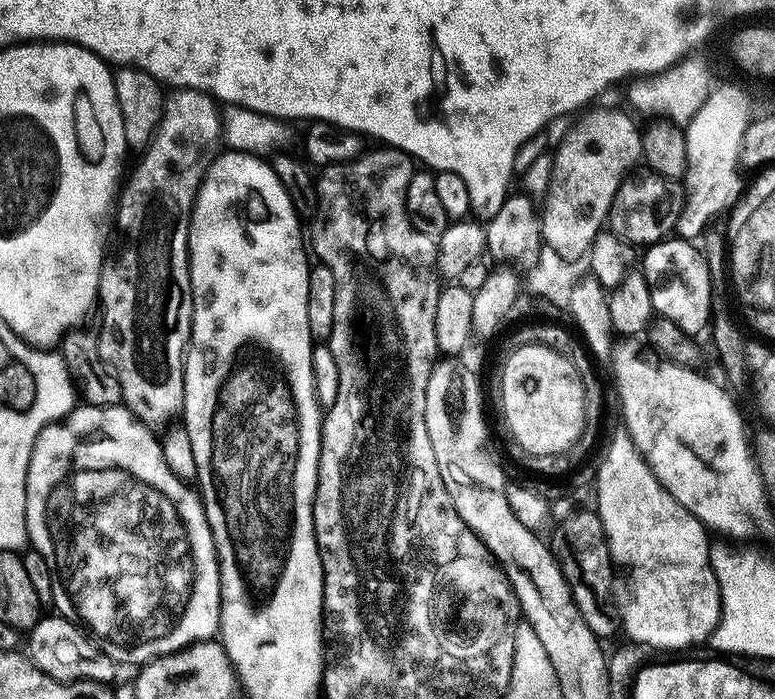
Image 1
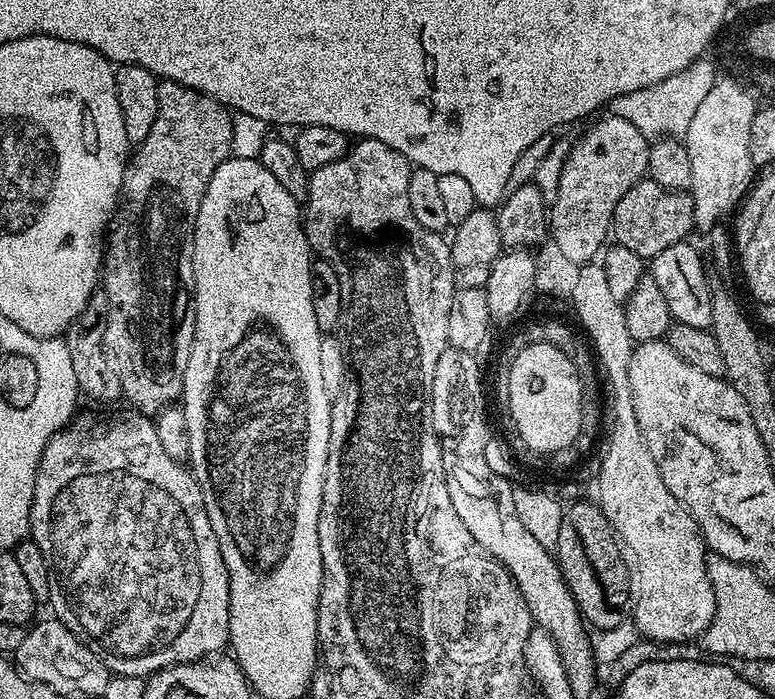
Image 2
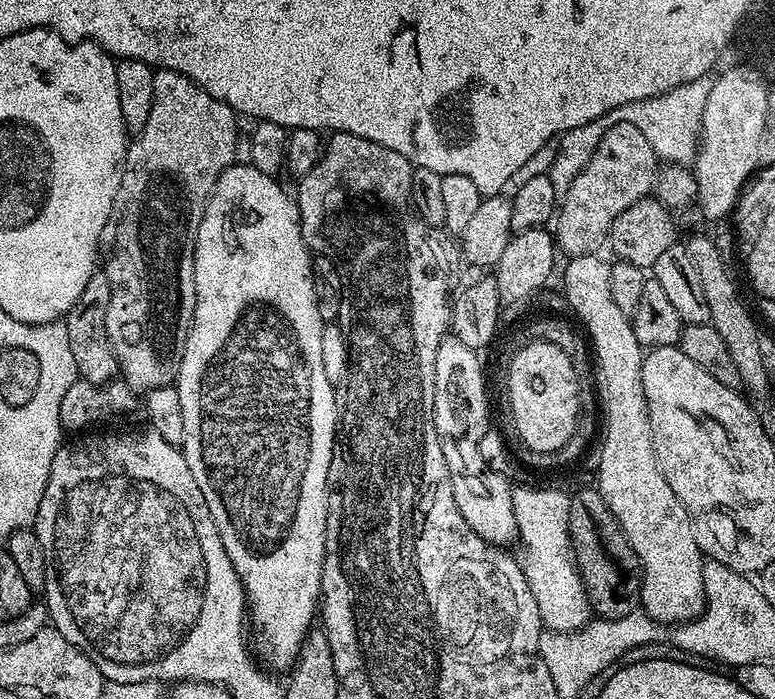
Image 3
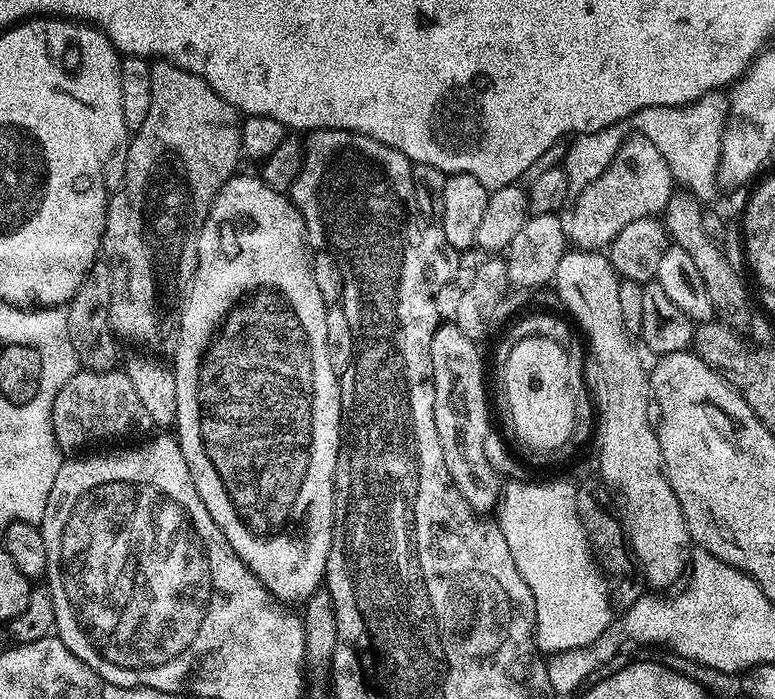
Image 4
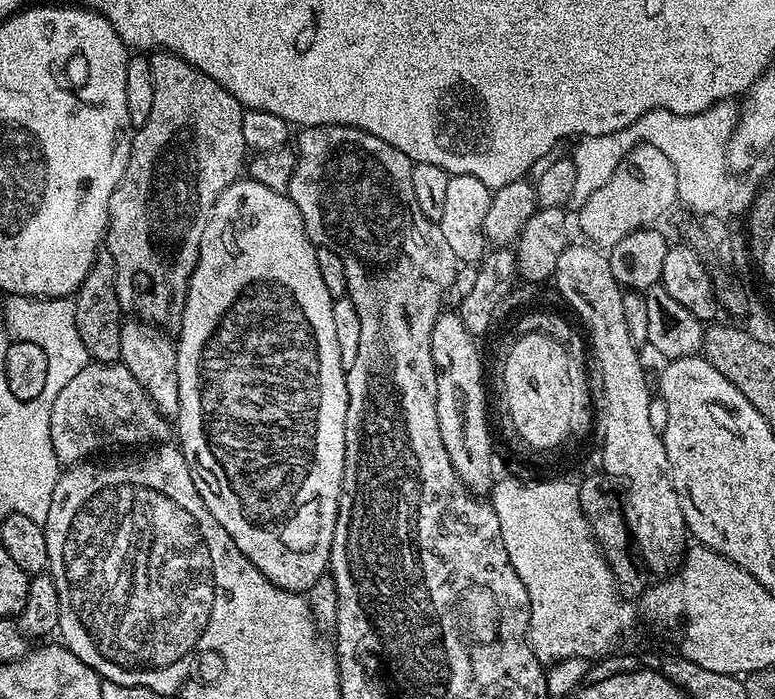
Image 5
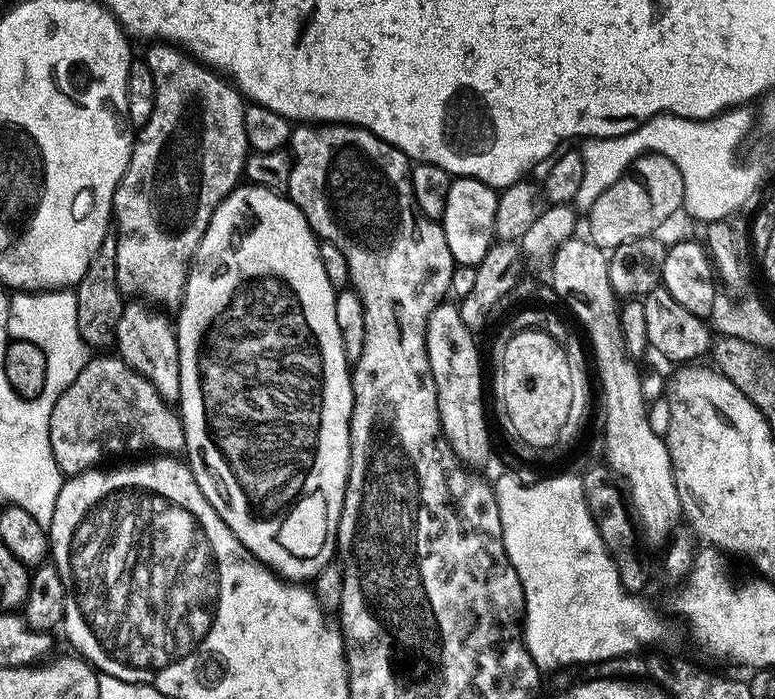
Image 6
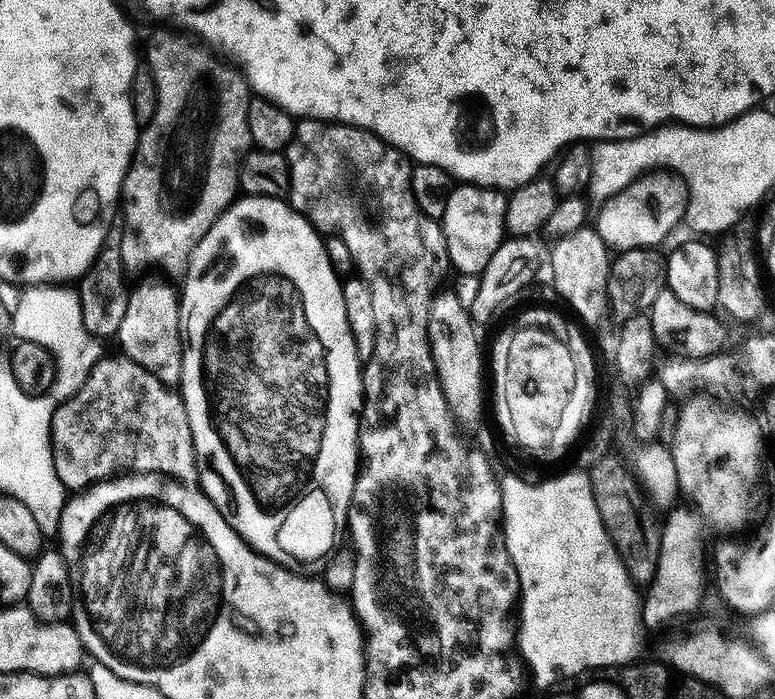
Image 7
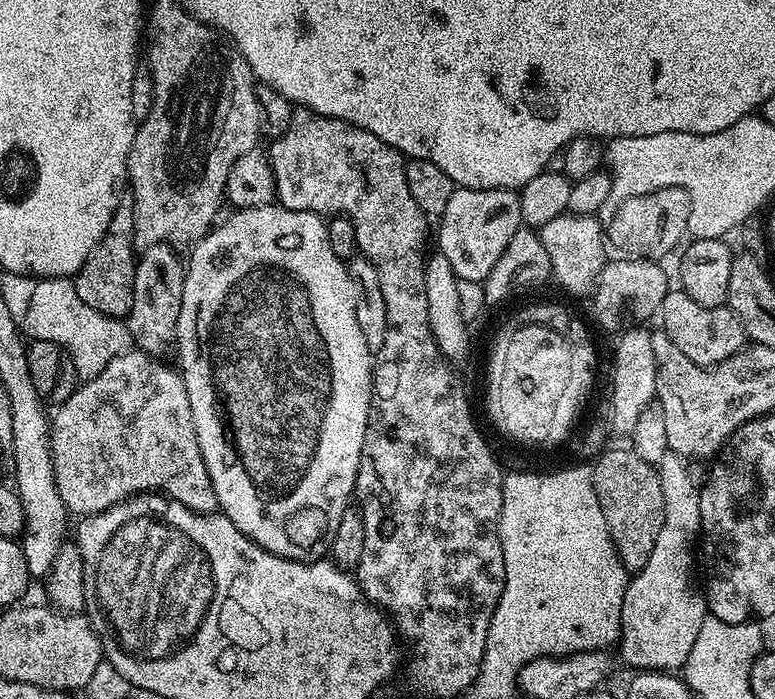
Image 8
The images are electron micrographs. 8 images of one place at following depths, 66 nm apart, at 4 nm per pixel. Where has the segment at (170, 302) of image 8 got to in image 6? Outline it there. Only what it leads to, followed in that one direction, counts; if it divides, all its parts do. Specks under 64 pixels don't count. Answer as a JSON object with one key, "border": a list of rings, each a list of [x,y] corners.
{"border":[[[148,302],[125,303],[122,318],[118,318],[114,348],[120,359],[125,360],[135,372],[151,382],[161,398],[176,402],[179,401],[182,386],[176,330],[173,317],[171,320],[166,313],[159,310],[164,311]]]}

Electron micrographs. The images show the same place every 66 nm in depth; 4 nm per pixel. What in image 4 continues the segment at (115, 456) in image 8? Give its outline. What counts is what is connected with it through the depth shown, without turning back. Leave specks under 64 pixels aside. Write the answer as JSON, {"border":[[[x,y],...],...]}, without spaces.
{"border":[[[77,370],[74,378],[70,378],[70,382],[62,386],[62,390],[58,390],[52,407],[54,438],[64,450],[80,448],[83,444],[92,444],[107,436],[124,436],[148,423],[142,398],[138,398],[138,390],[134,390],[134,382],[130,382],[127,371],[124,370]]]}

